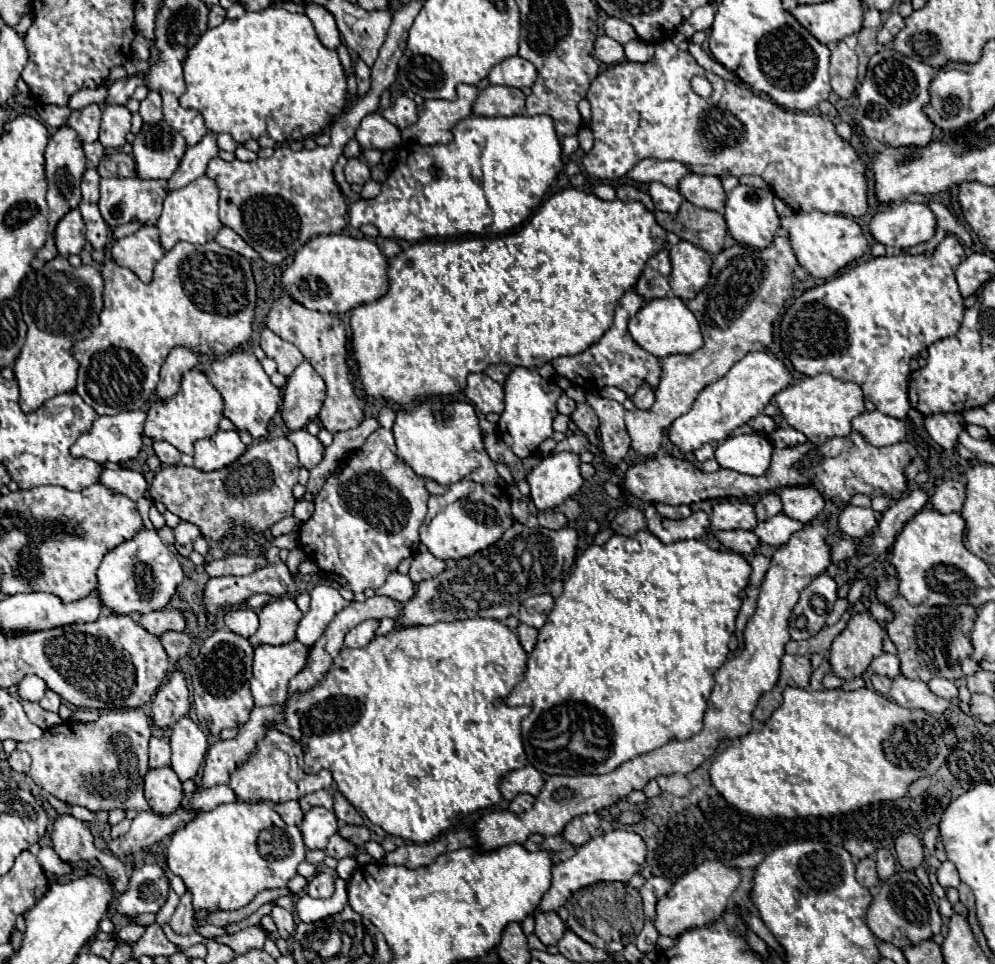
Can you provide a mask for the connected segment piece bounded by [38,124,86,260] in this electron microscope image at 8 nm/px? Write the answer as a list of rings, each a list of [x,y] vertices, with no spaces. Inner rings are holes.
[[[68,124],[60,126],[56,130],[56,134],[50,136],[50,142],[46,146],[46,176],[48,176],[48,194],[46,194],[46,200],[48,200],[48,206],[50,206],[50,216],[48,216],[48,222],[50,222],[50,238],[46,240],[44,248],[38,252],[38,258],[42,260],[52,260],[56,256],[56,246],[52,242],[52,226],[56,226],[56,222],[72,208],[78,208],[80,204],[80,180],[82,180],[82,174],[86,170],[86,154],[82,150],[82,142],[78,140],[78,134],[74,128],[70,128]]]

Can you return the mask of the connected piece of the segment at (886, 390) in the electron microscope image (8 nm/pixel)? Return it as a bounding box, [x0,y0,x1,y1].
[780,234,966,418]

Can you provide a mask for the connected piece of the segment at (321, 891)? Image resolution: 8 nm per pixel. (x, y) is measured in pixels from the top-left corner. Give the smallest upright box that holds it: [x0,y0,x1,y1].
[308,874,334,898]

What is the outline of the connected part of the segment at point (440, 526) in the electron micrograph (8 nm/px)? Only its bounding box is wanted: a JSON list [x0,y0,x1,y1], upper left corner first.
[420,480,514,560]

